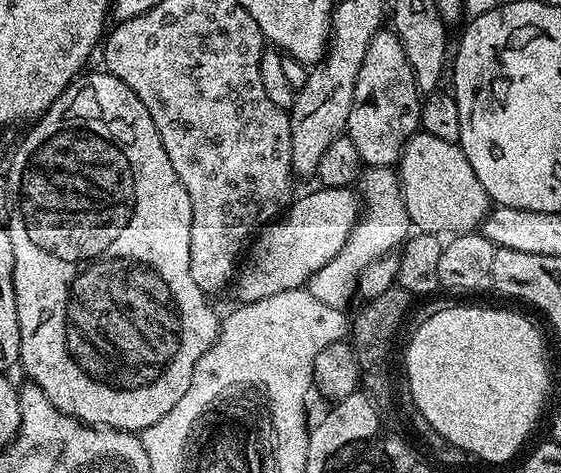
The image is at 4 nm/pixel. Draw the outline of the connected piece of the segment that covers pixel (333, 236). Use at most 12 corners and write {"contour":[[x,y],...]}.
{"contour":[[353,187],[299,195],[253,237],[238,304],[306,286],[358,220]]}

